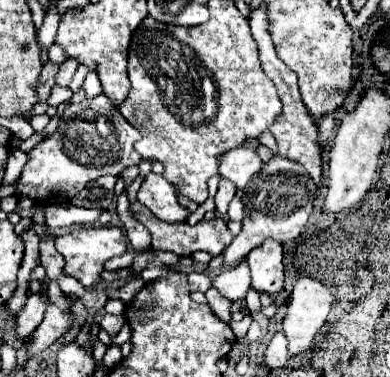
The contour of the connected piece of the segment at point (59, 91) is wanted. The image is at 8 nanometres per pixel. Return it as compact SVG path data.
M53 85L53 91L51 91L51 97L47 99L47 105L49 105L49 107L59 107L59 105L71 101L71 97L73 97L73 93L71 93L69 87Z

